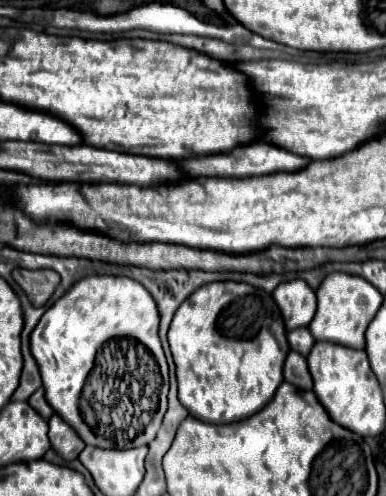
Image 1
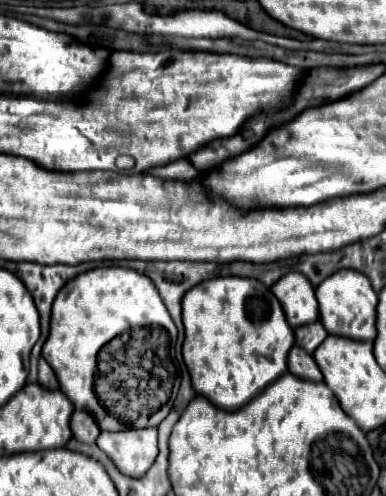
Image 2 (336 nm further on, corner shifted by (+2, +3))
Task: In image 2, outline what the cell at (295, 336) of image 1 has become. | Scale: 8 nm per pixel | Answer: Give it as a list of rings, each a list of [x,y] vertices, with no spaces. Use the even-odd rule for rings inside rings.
[[[316,321],[316,323],[294,329],[294,335],[296,335],[296,345],[306,349],[308,353],[314,353],[316,347],[328,337],[328,331],[324,329],[324,325],[320,321]]]

